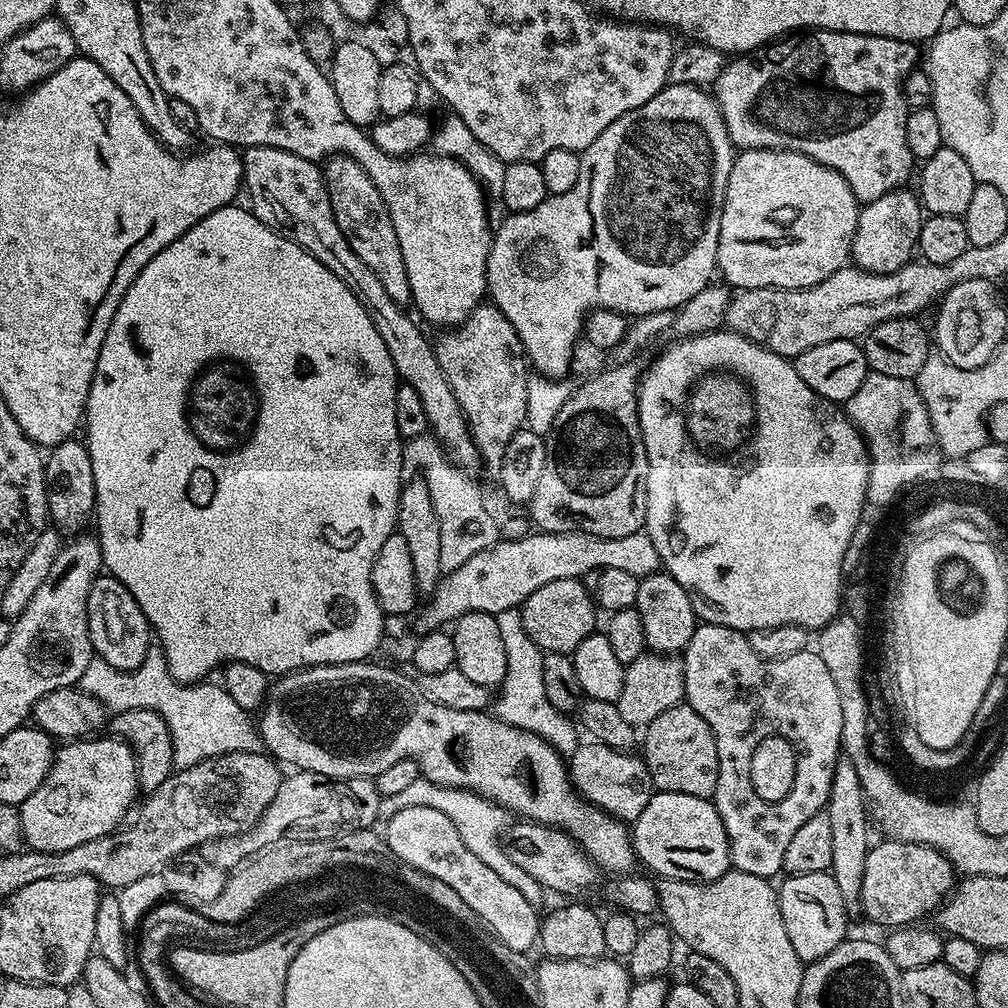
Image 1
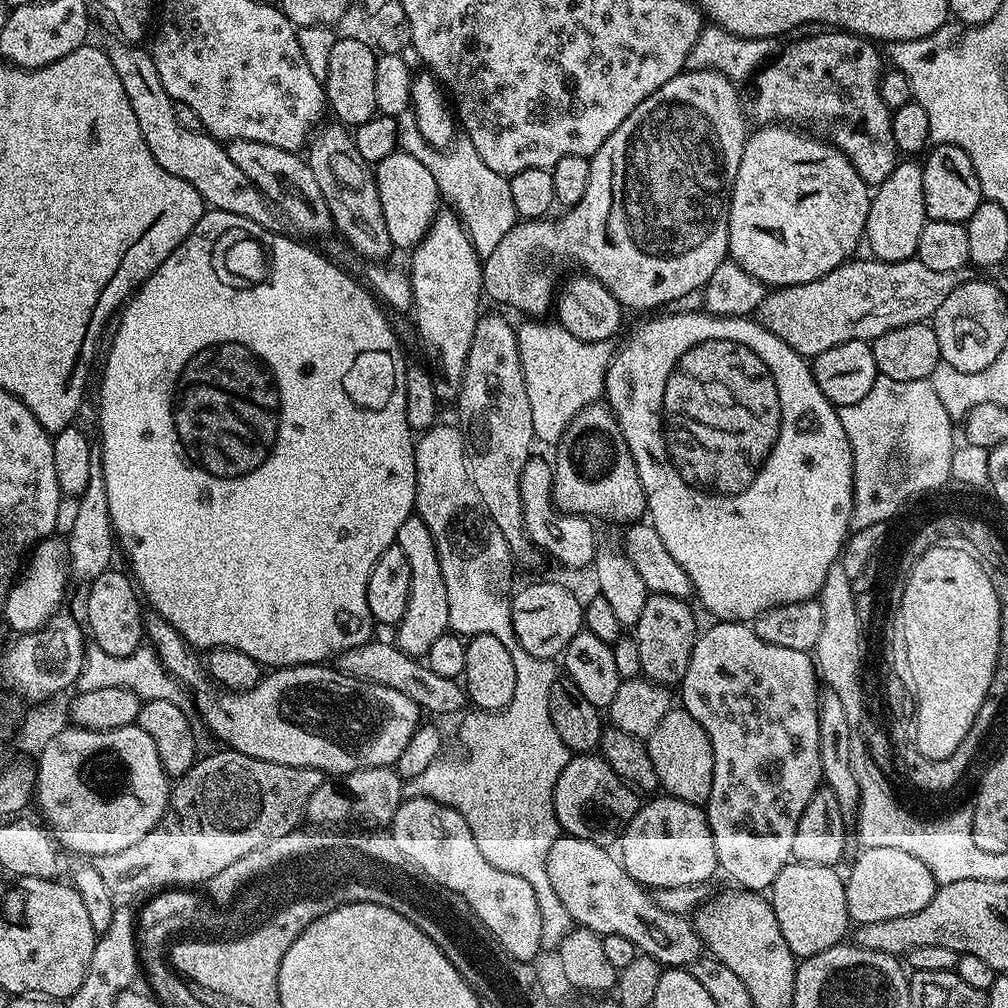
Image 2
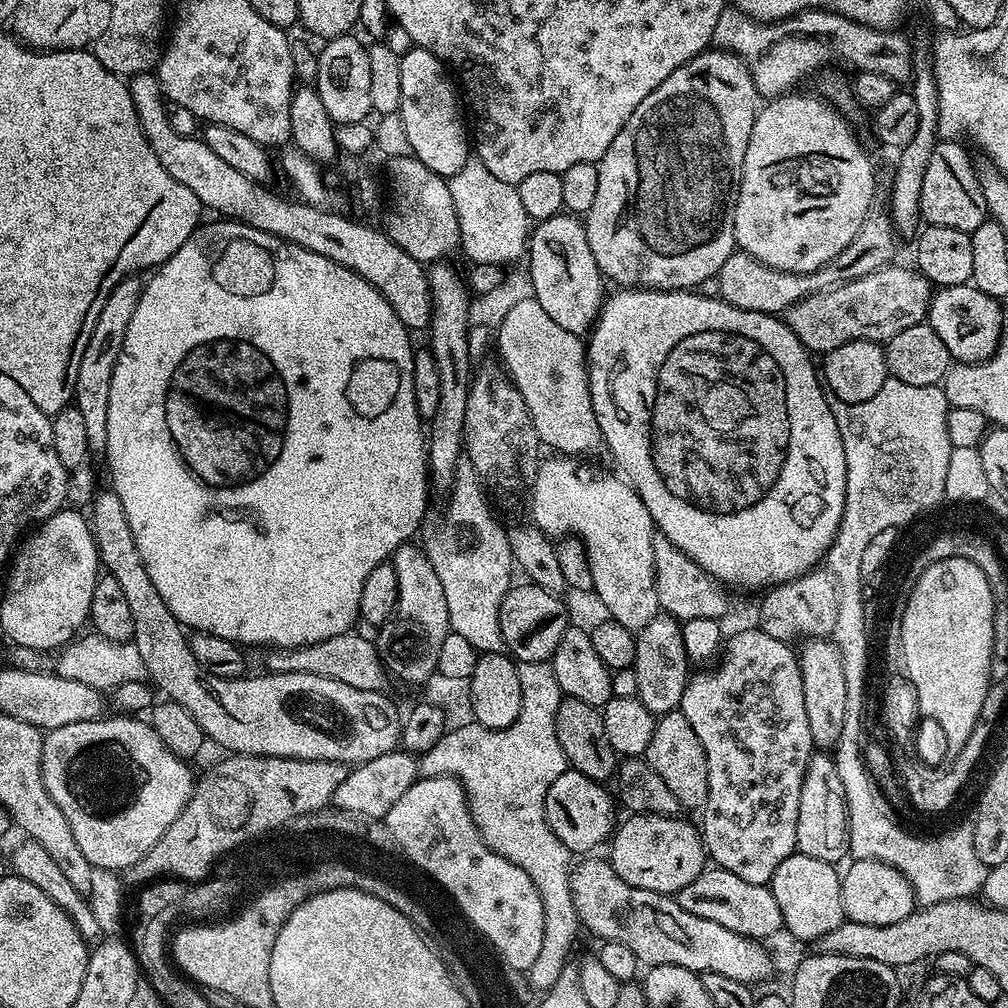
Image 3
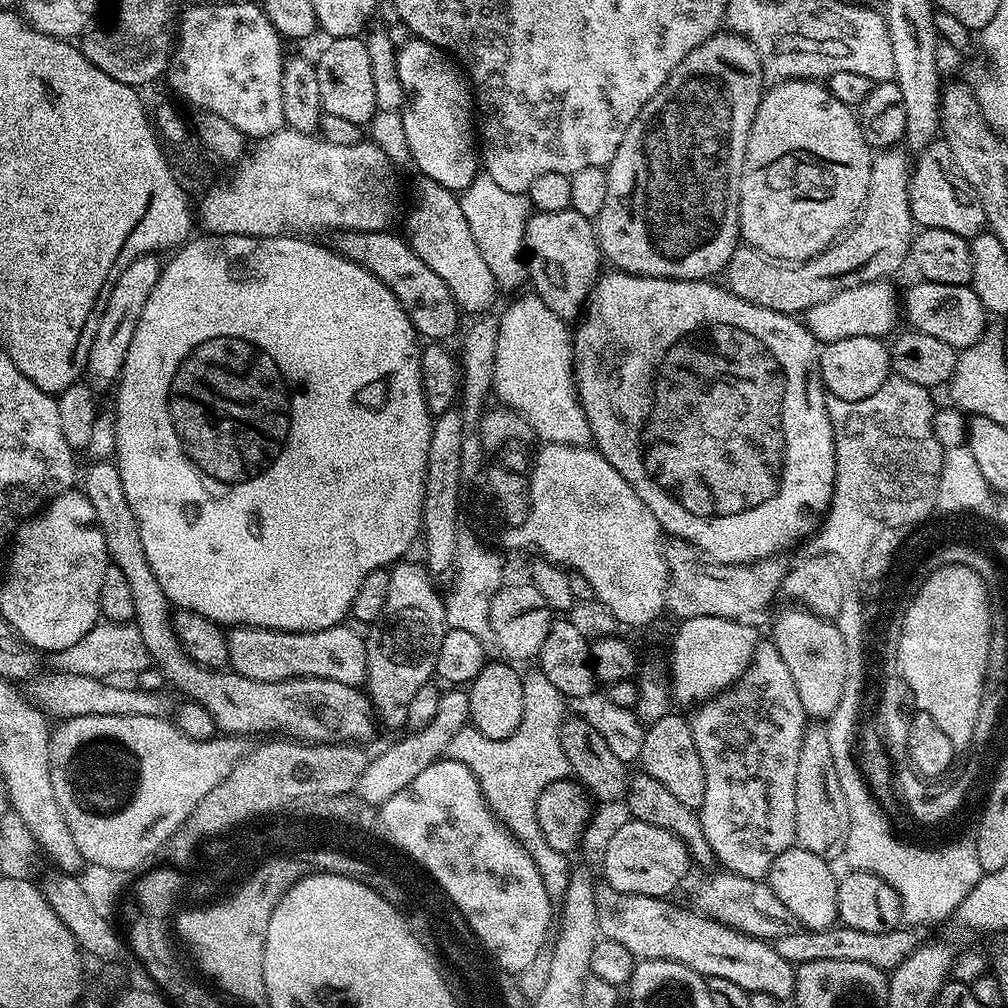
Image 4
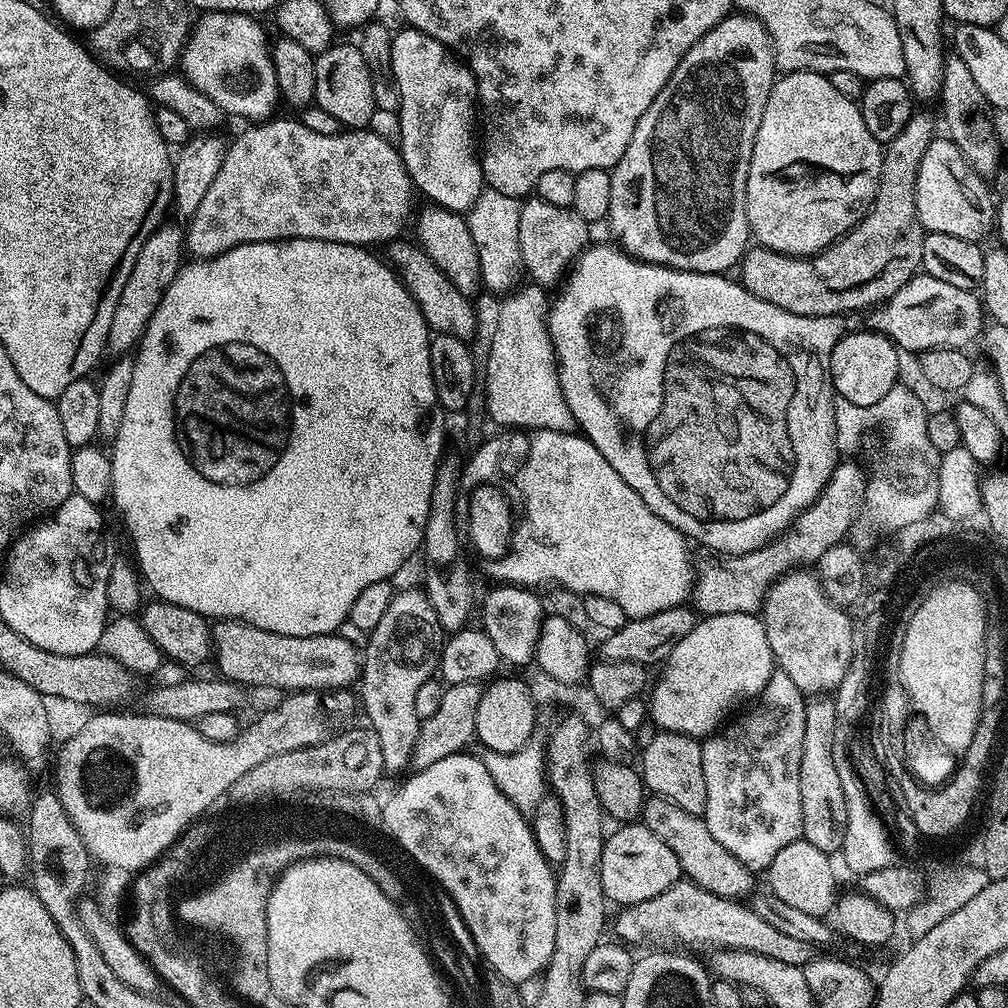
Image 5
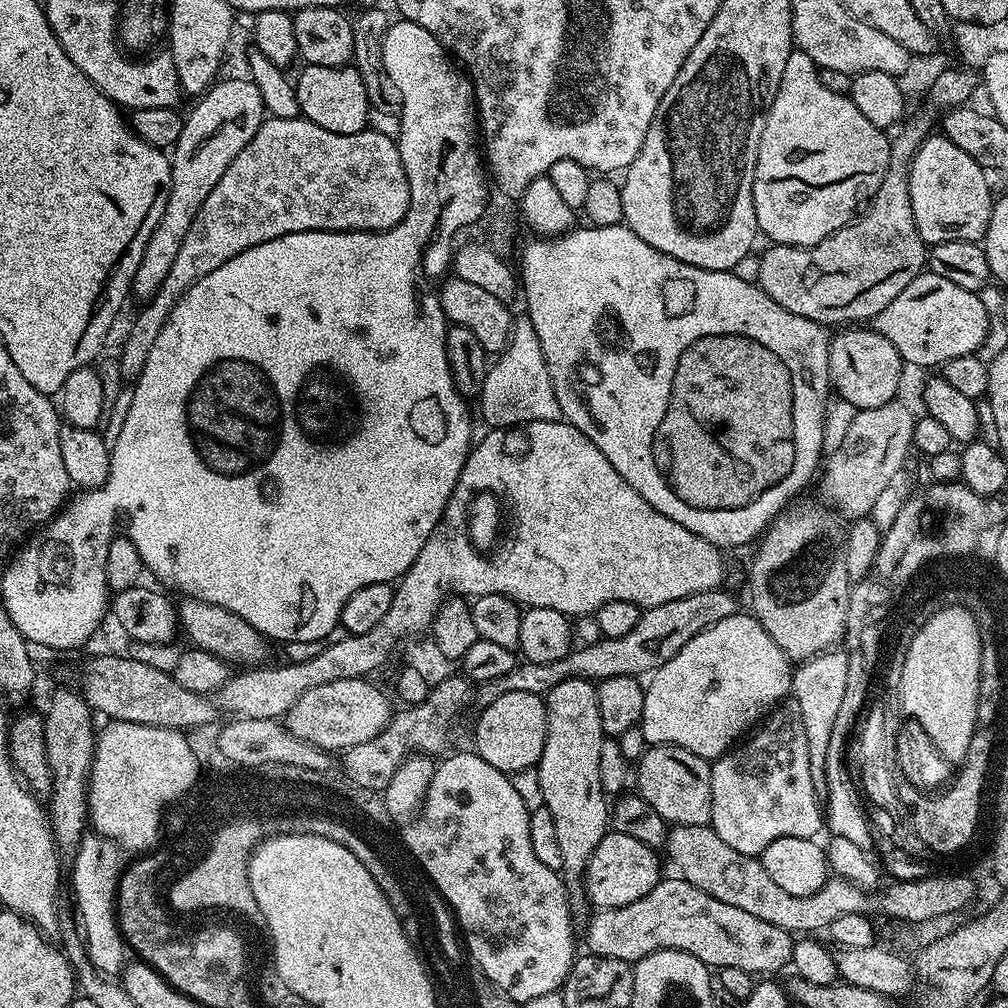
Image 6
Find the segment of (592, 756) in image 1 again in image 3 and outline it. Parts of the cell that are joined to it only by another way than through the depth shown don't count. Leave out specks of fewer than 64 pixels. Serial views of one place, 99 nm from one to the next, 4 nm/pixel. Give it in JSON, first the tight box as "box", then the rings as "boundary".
{"box":[544,770,618,853],"boundary":[[[569,770],[558,774],[550,790],[546,790],[546,802],[544,803],[546,822],[550,830],[558,834],[558,838],[568,848],[569,853],[591,853],[588,852],[591,848],[598,847],[604,839],[605,843],[613,835],[618,824],[618,819],[616,820],[618,804],[613,793],[609,789],[608,793],[604,788],[607,787],[601,781],[592,780],[581,772]]]}

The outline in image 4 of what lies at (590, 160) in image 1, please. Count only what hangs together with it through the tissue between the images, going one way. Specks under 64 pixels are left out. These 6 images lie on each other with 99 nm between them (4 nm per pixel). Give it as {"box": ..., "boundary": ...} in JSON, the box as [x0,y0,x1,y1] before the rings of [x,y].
{"box":[594,30,766,280],"boundary":[[[721,30],[702,42],[666,78],[662,90],[642,106],[638,118],[630,122],[630,130],[626,130],[626,138],[622,138],[622,146],[618,146],[618,154],[614,154],[612,161],[608,163],[606,178],[606,203],[602,210],[594,217],[596,238],[600,246],[600,255],[608,260],[613,269],[628,272],[631,276],[653,276],[654,278],[666,278],[667,280],[708,280],[716,271],[727,269],[728,260],[734,254],[734,250],[741,243],[740,234],[740,187],[742,186],[742,174],[746,162],[746,146],[750,138],[752,123],[756,117],[756,111],[760,105],[760,98],[766,91],[766,77],[764,67],[758,56],[758,50],[744,36],[736,36],[727,30]]]}

